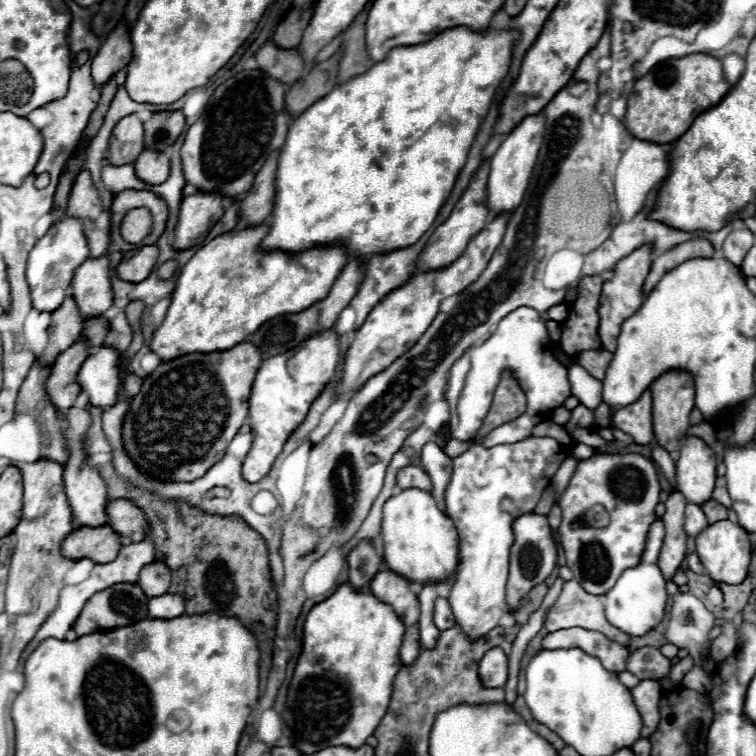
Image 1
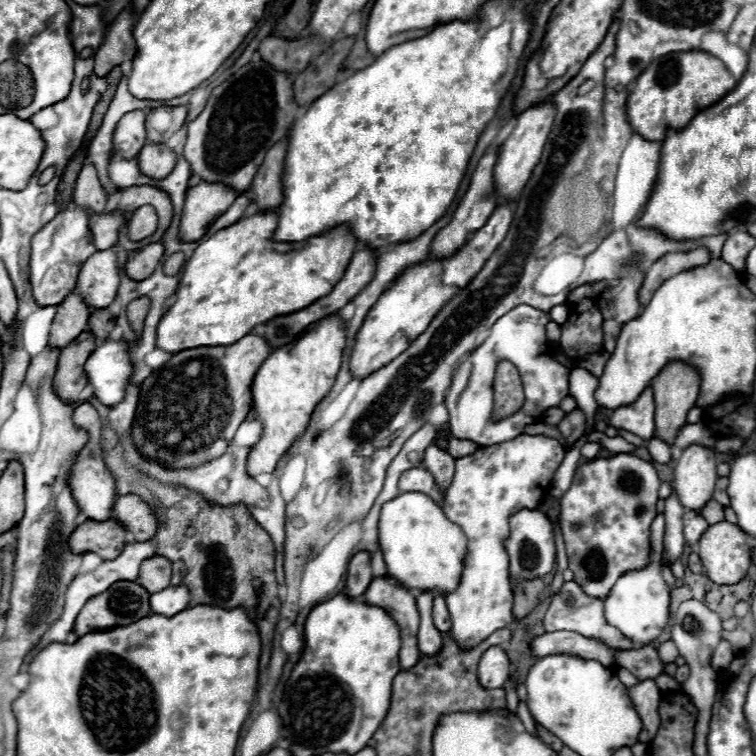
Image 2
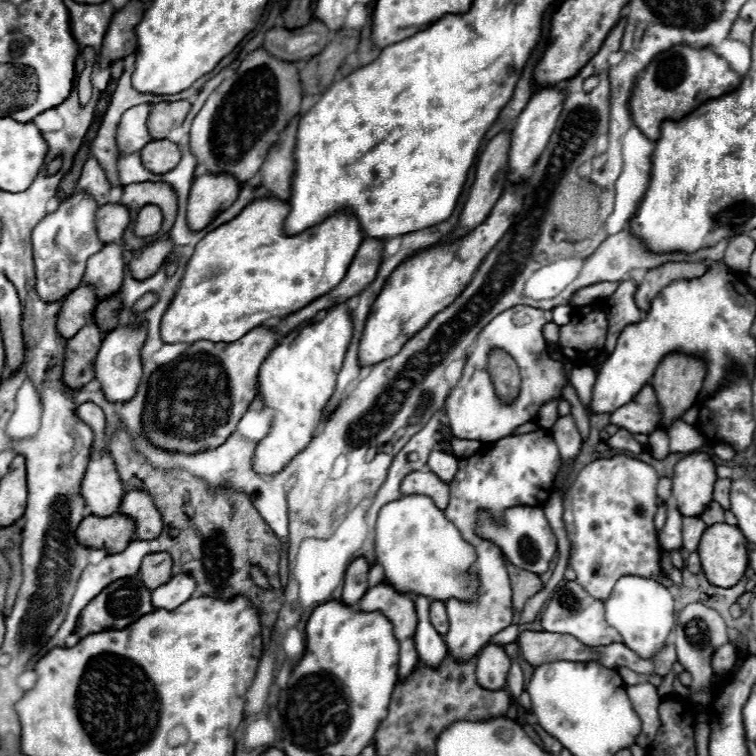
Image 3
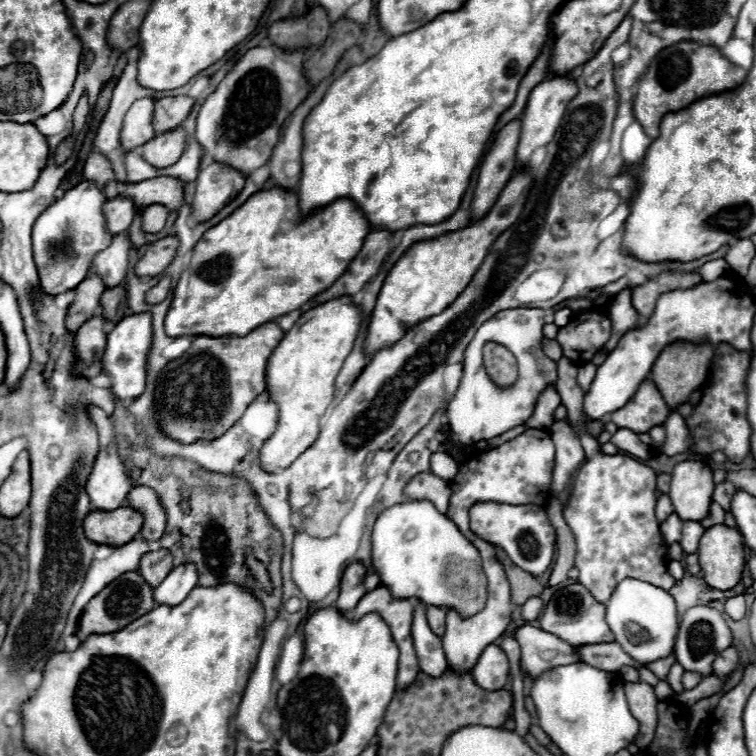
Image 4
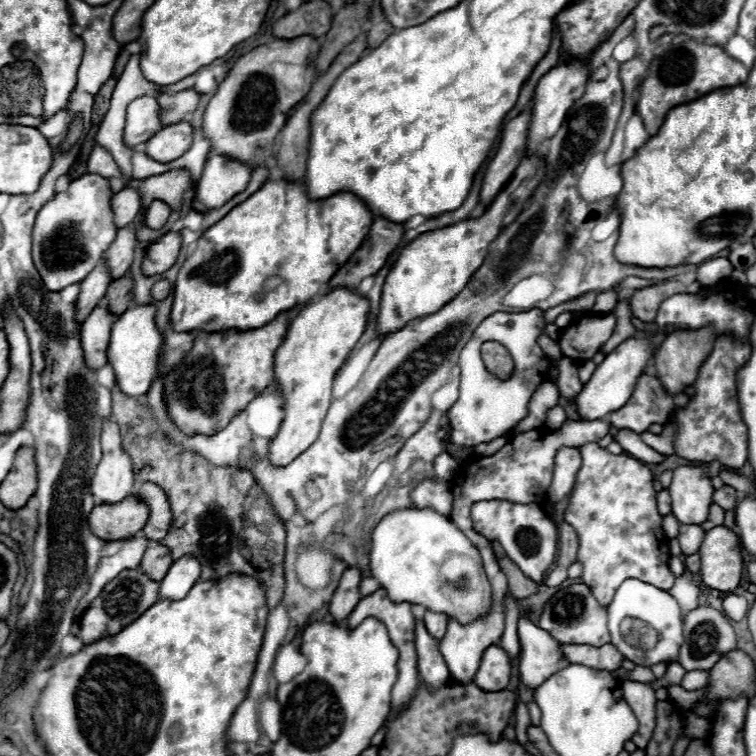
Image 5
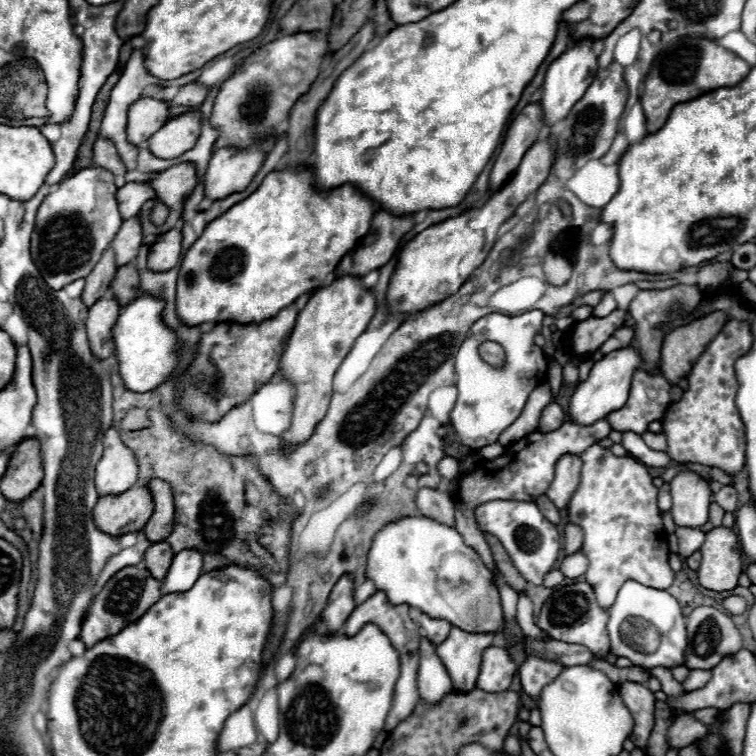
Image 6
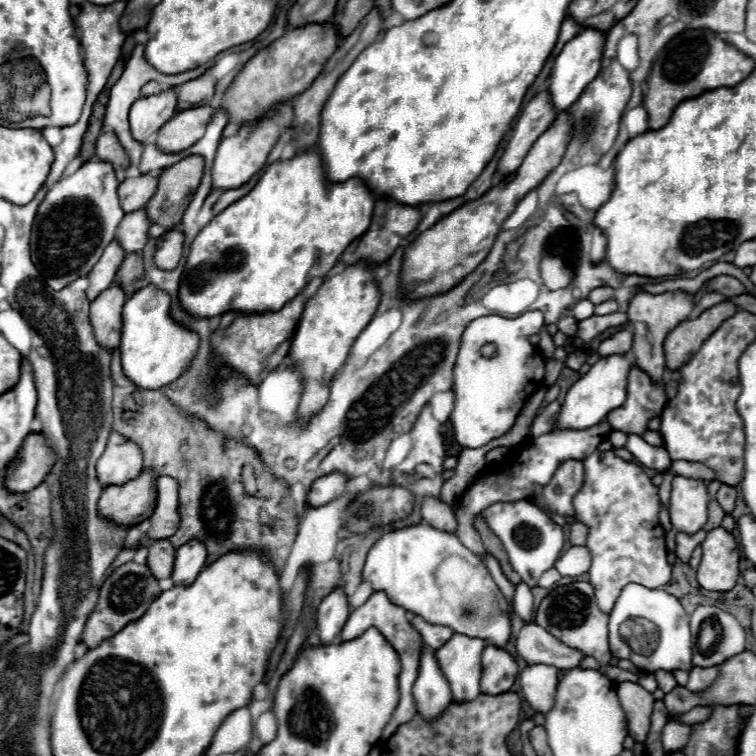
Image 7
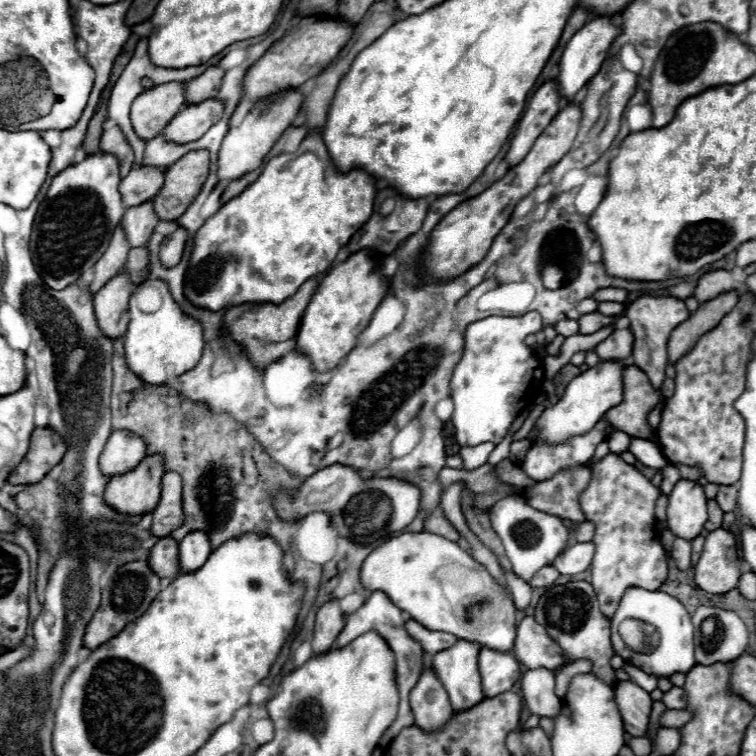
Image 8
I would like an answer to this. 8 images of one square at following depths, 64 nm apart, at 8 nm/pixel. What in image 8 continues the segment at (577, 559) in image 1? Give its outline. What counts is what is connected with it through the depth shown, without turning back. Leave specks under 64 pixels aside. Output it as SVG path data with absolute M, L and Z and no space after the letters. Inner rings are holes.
M608 452L602 460L588 462L592 478L580 494L580 508L588 522L594 524L594 558L592 586L598 596L602 614L612 618L628 586L658 590L668 578L668 558L654 530L654 510L660 490L632 464Z

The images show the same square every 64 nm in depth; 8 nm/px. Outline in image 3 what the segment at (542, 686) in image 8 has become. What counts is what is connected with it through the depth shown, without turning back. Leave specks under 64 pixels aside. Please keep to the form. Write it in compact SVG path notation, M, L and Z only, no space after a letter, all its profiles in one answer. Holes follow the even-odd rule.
M524 632L520 636L520 648L526 662L540 666L552 660L572 660L572 662L590 662L598 658L594 646L578 642L570 634L554 632Z

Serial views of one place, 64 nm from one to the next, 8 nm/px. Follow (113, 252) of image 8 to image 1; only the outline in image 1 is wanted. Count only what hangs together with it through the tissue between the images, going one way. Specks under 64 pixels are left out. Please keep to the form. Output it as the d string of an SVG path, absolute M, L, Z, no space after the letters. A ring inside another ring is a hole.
M68 296L62 306L52 314L50 328L48 328L48 344L46 348L36 356L42 366L52 366L58 358L58 354L66 348L70 348L82 334L84 320L80 316L80 310L76 302Z

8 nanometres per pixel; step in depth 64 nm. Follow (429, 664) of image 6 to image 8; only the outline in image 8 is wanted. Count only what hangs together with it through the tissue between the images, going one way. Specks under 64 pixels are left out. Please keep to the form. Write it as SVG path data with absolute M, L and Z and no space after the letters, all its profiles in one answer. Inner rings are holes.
M430 666L424 668L422 678L410 692L410 704L414 712L414 722L428 732L438 730L452 716L448 692Z

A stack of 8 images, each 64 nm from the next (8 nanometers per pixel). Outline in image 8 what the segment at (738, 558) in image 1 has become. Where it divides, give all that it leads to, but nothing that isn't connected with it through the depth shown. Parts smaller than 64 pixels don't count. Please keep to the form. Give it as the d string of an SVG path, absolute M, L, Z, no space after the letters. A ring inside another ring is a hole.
M718 528L706 536L700 562L694 566L696 584L710 594L724 594L738 586L738 550L732 532Z

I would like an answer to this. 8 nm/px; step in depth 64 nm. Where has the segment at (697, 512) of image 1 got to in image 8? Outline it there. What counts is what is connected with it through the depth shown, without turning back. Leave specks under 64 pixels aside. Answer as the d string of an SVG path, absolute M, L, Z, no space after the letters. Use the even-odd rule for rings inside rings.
M676 538L674 546L672 546L672 560L676 562L676 566L680 570L688 570L692 566L690 562L690 554L692 554L692 540L684 540L684 538Z

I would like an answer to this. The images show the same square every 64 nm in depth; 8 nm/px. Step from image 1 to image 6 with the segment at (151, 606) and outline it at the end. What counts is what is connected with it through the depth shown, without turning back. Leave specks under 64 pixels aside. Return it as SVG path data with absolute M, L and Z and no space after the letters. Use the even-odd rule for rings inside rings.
M182 550L174 556L172 566L164 578L164 594L180 594L194 586L202 574L202 554L196 550Z

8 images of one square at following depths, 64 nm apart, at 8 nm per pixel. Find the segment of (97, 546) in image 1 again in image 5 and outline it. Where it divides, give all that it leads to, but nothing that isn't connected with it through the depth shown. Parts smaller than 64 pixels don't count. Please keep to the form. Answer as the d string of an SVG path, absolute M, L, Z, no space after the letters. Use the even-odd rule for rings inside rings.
M126 496L120 504L100 504L90 512L90 530L102 540L124 540L144 528L148 508L136 496Z

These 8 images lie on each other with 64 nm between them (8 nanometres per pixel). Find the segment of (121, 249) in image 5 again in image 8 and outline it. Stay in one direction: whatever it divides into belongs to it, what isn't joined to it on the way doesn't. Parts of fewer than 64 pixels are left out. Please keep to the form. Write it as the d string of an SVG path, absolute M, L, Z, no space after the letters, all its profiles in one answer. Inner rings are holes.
M152 200L144 202L140 206L128 208L126 214L122 216L122 222L120 222L120 226L126 234L126 240L130 242L130 248L144 246L150 240L156 224L158 224L158 218L152 210Z

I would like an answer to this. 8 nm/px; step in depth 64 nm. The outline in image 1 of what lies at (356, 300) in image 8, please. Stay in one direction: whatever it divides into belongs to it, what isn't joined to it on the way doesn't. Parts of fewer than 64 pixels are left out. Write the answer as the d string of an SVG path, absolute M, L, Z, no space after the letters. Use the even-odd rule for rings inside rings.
M334 330L312 336L300 346L300 350L294 356L282 354L266 358L262 362L262 366L256 372L248 402L250 406L246 422L254 432L254 442L242 464L242 478L246 478L246 482L258 482L270 472L276 456L282 452L286 438L304 420L304 416L310 410L310 404L318 398L322 388L332 380L338 364L340 364L340 348L338 348L338 334L334 334Z

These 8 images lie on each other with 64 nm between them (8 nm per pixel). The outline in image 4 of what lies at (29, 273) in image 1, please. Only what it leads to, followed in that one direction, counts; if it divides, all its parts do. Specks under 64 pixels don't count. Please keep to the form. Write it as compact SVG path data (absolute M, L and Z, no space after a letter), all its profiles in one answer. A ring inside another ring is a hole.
M80 182L38 216L32 228L32 246L40 286L46 294L56 296L60 292L74 290L86 278L92 258L110 246L112 238L104 228L102 216L104 202L102 192L92 182Z

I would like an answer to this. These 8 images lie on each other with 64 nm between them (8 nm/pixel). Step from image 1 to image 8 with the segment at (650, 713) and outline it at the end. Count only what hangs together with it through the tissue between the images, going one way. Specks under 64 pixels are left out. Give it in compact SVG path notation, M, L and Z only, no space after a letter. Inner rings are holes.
M618 682L616 702L622 714L624 730L630 736L644 736L648 730L648 720L652 712L652 698L634 682Z

